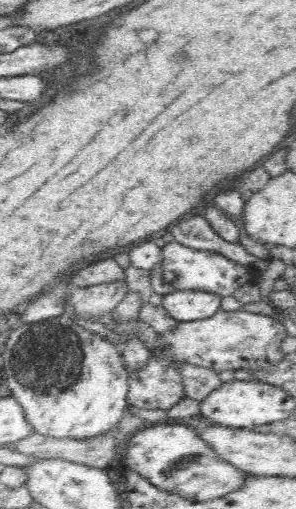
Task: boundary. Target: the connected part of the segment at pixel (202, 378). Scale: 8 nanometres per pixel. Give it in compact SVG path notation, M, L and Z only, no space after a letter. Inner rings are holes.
M176 362L176 368L182 376L185 396L201 402L209 393L222 385L218 372L203 366Z

